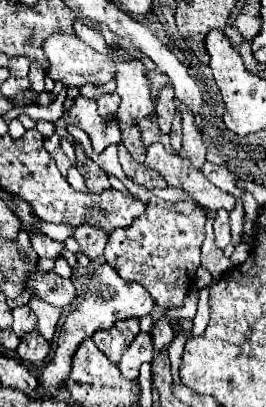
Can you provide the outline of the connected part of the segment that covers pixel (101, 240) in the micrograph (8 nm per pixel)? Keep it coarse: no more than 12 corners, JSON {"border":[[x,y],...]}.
{"border":[[79,225],[73,235],[81,251],[95,259],[103,253],[109,233]]}

